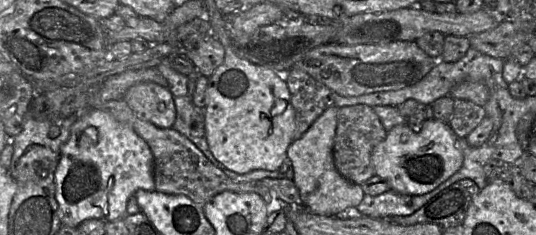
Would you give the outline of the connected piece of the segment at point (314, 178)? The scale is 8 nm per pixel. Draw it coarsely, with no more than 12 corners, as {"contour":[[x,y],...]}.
{"contour":[[327,108],[287,159],[301,206],[322,216],[365,196],[334,165],[338,109]]}

